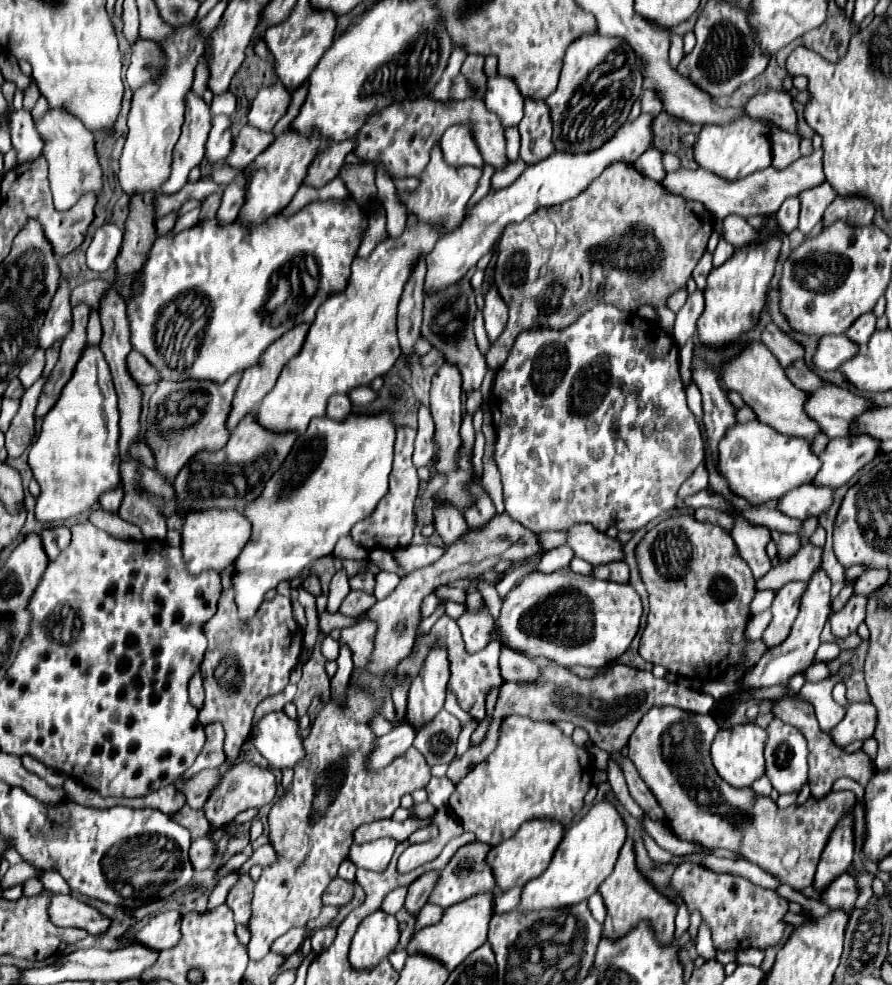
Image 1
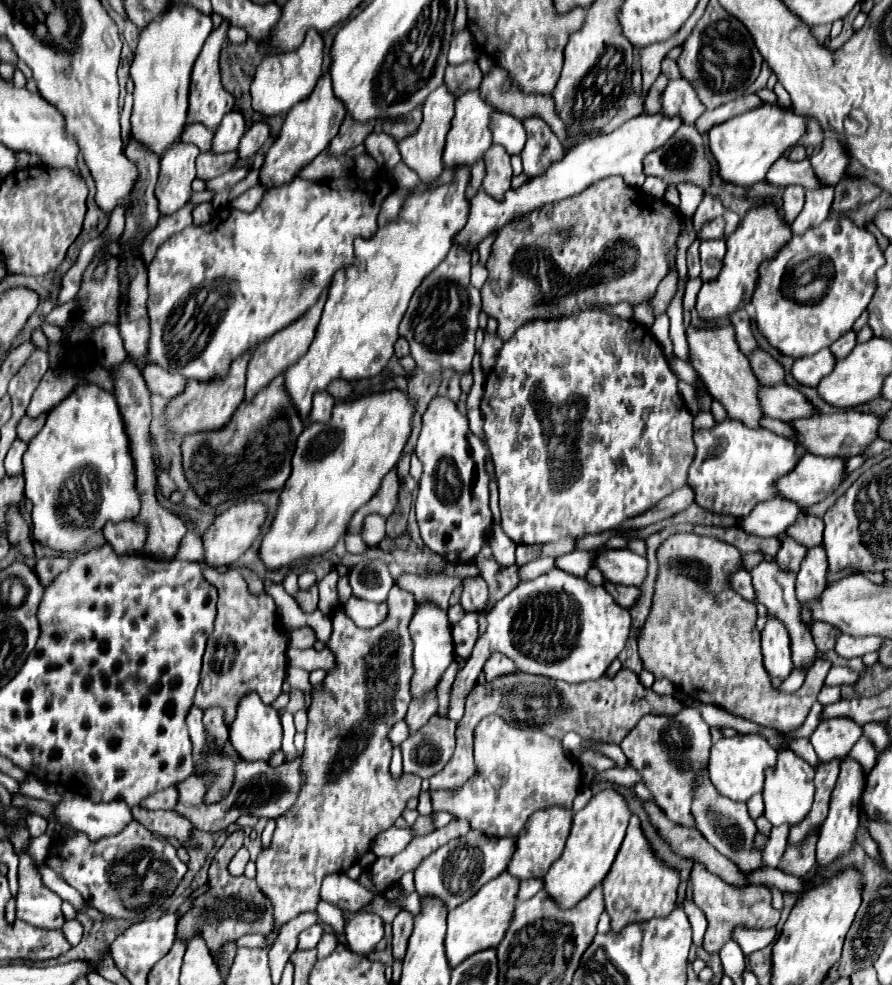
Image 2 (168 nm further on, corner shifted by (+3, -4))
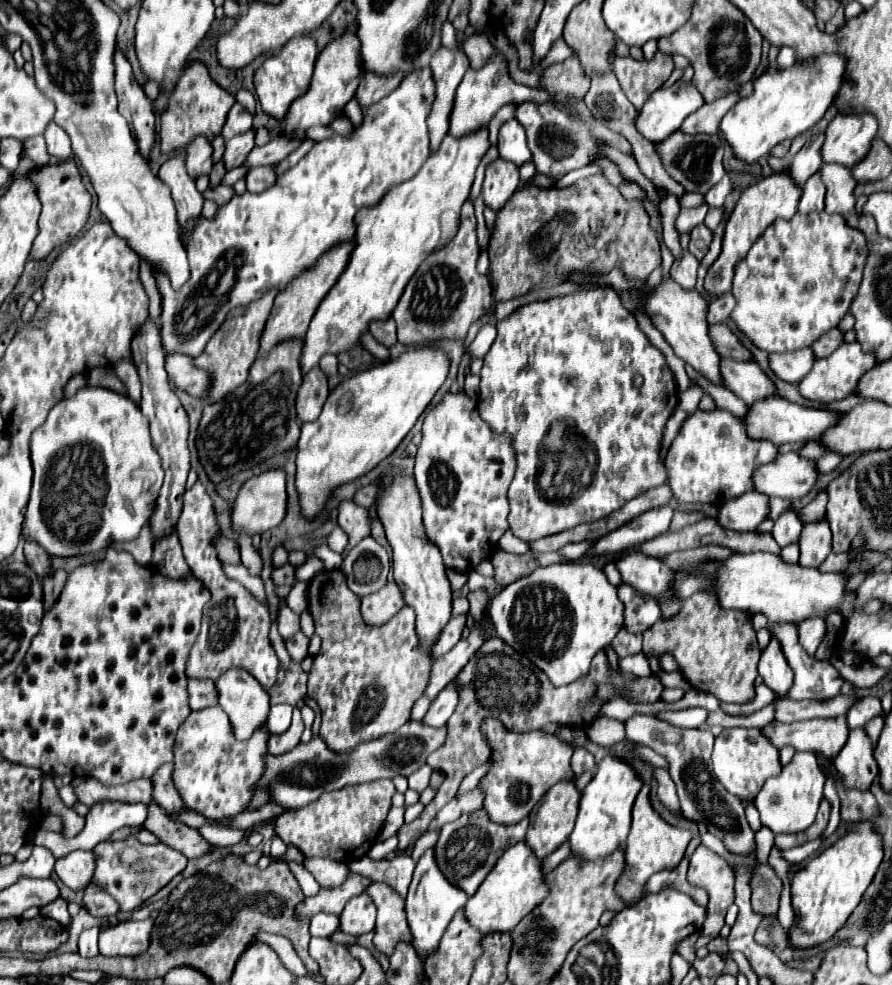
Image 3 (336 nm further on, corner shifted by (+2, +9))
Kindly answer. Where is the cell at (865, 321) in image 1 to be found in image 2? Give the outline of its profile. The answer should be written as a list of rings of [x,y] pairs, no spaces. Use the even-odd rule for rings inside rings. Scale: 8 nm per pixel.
[[[850,330],[850,332],[846,332],[840,340],[836,340],[836,344],[832,344],[830,350],[832,350],[832,354],[834,354],[838,360],[842,360],[844,356],[848,356],[848,352],[852,352],[854,346],[856,346],[856,332]]]

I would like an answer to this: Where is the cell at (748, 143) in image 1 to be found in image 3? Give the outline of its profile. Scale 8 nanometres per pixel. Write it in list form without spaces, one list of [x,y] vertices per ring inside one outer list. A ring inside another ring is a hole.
[[[817,55],[809,61],[797,61],[787,69],[767,69],[769,73],[759,75],[753,93],[729,109],[721,121],[721,131],[735,155],[747,163],[755,163],[777,143],[795,139],[817,125],[841,89],[845,65],[847,59],[843,55]]]

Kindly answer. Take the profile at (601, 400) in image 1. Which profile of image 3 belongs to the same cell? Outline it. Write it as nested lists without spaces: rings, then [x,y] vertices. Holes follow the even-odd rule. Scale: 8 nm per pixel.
[[[591,289],[591,291],[575,291],[563,297],[553,297],[547,301],[535,301],[519,307],[507,319],[497,321],[497,339],[491,345],[489,353],[483,359],[481,369],[481,385],[479,385],[479,415],[497,429],[497,433],[507,433],[513,439],[513,447],[517,451],[517,473],[509,487],[509,525],[515,537],[525,541],[537,541],[567,529],[573,529],[581,523],[593,523],[621,509],[633,497],[665,483],[665,465],[659,461],[659,443],[663,437],[663,429],[667,419],[673,415],[677,407],[677,387],[673,373],[666,363],[665,355],[639,329],[637,319],[629,315],[629,311],[621,305],[617,295],[611,289]]]

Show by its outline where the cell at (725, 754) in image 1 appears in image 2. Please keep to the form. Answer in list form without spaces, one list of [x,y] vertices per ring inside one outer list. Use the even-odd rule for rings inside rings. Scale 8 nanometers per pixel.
[[[738,734],[734,738],[720,738],[710,752],[708,774],[722,796],[736,802],[746,802],[752,794],[762,792],[764,768],[774,766],[776,750],[760,734]]]

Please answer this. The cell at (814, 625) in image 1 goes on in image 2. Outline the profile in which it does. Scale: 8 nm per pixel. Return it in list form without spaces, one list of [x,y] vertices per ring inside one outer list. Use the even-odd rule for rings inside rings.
[[[816,546],[808,550],[796,578],[796,598],[800,600],[802,606],[800,618],[808,626],[812,626],[814,620],[812,616],[808,616],[808,612],[804,612],[804,604],[808,604],[808,600],[820,600],[820,592],[824,592],[826,586],[826,572],[828,572],[828,560],[824,548]]]

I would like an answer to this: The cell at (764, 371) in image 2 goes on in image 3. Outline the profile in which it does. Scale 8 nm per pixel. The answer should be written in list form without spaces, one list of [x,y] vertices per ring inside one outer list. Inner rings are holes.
[[[723,323],[711,325],[709,337],[713,339],[713,347],[717,347],[721,357],[729,357],[737,361],[751,361],[751,353],[741,345],[741,341],[735,337],[735,333],[727,325]]]

